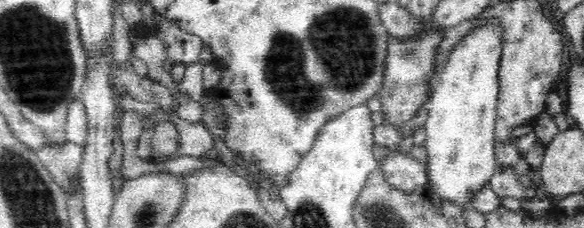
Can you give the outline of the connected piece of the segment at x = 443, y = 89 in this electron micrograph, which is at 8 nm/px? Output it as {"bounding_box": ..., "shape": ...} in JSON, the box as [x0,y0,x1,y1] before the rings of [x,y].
{"bounding_box":[426,20,504,212],"shape":[[[496,20],[466,32],[436,75],[434,91],[426,103],[427,183],[445,199],[453,200],[462,212],[471,208],[472,195],[482,191],[497,172],[494,141],[503,47],[504,29]]]}

